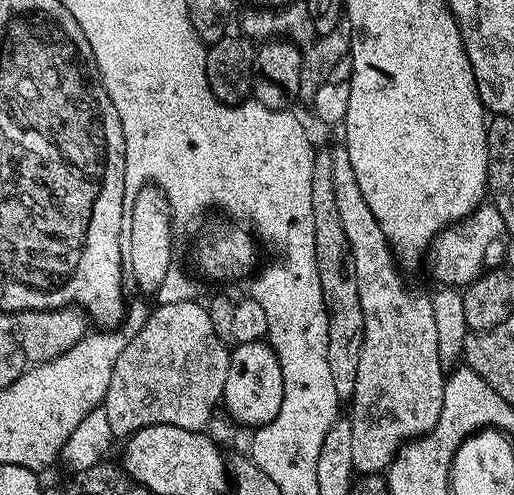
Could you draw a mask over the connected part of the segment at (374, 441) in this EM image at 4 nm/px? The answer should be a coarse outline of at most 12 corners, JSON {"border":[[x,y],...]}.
{"border":[[344,144],[335,205],[363,340],[353,469],[426,434],[447,374],[430,295],[405,287]]}

